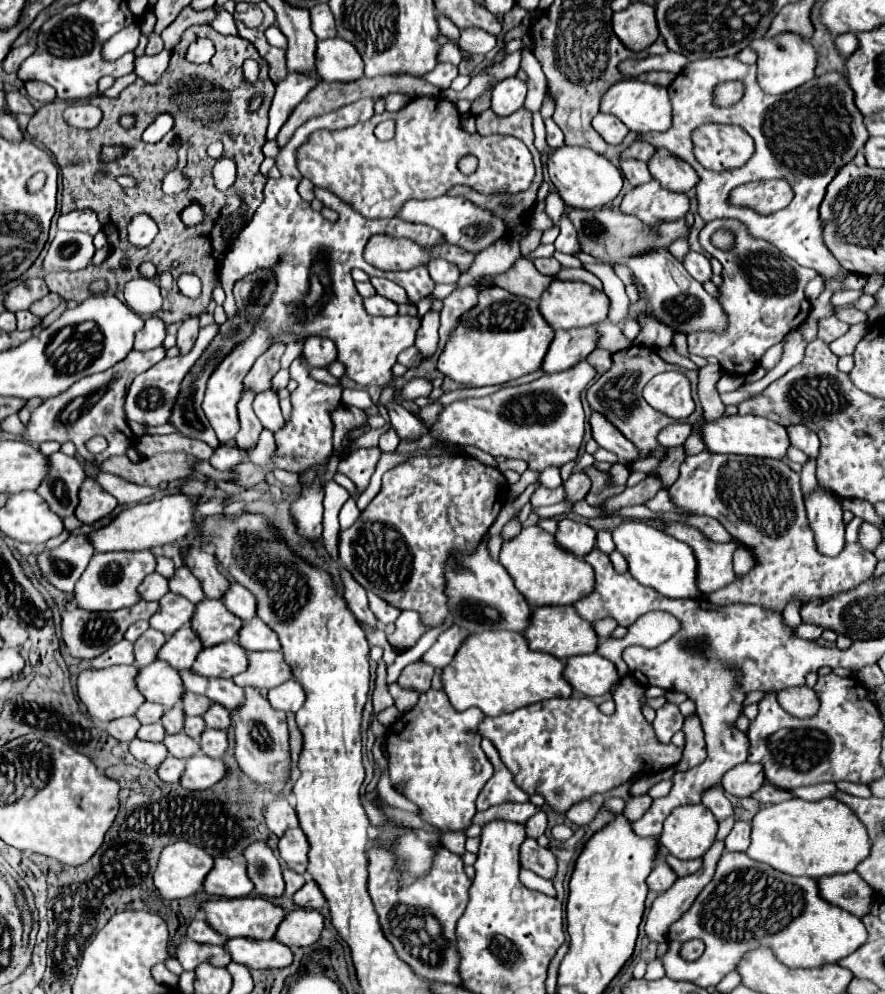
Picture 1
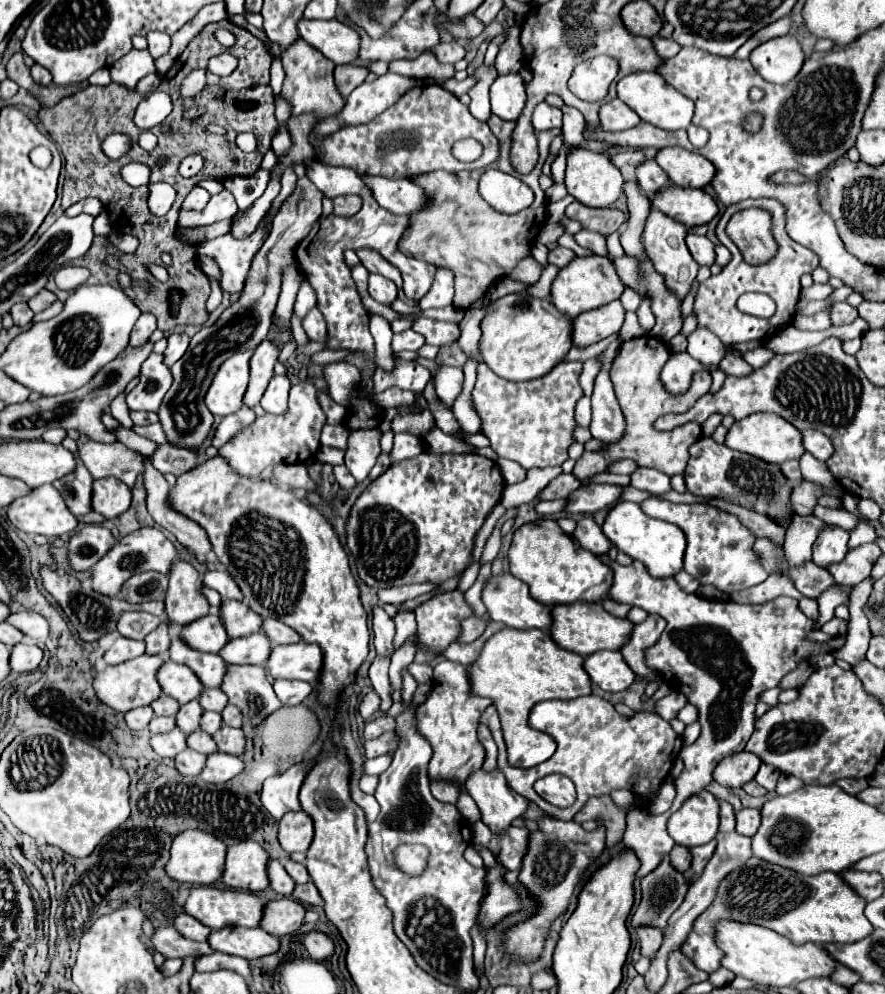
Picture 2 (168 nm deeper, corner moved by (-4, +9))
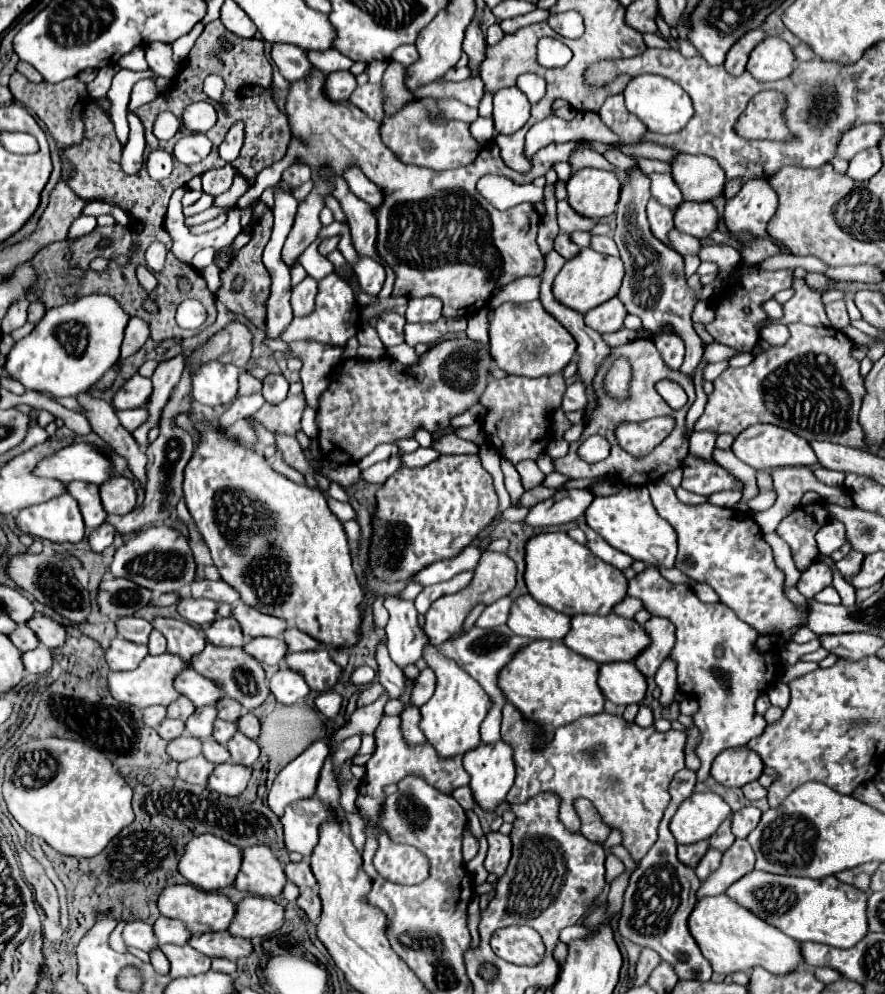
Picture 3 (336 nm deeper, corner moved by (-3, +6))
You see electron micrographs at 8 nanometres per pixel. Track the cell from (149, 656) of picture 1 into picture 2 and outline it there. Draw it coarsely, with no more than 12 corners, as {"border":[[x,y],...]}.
{"border":[[161,622],[147,638],[147,654],[165,656],[171,646],[169,624]]}

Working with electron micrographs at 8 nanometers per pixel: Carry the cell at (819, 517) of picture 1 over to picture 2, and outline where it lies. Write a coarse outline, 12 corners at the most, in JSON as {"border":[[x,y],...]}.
{"border":[[827,524],[813,544],[821,568],[843,560],[849,532]]}

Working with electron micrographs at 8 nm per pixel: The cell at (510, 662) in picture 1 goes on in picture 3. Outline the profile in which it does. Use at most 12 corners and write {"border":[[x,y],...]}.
{"border":[[532,641],[500,687],[548,733],[604,711],[598,663]]}

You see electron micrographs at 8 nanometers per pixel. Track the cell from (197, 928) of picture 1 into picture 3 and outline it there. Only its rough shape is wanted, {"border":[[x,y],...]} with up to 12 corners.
{"border":[[158,917],[154,935],[160,945],[184,945],[190,931],[176,919]]}

